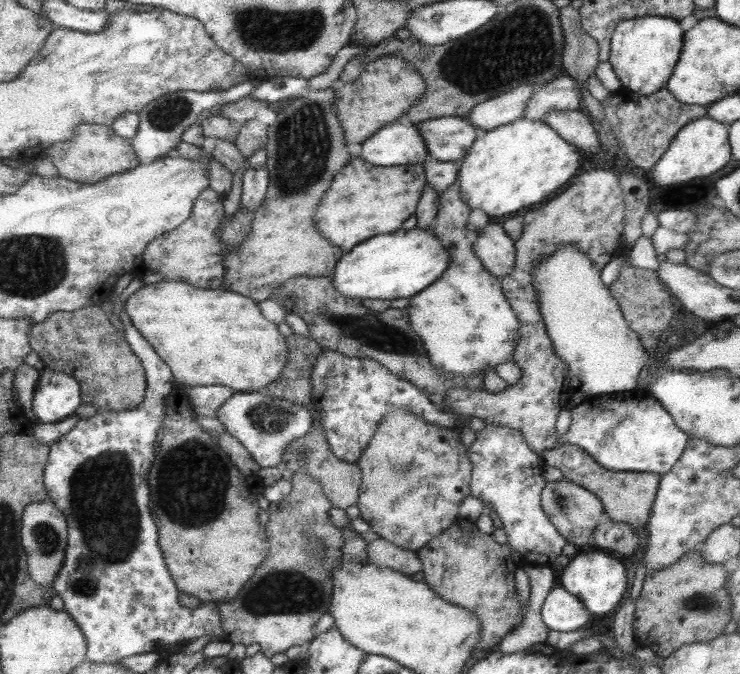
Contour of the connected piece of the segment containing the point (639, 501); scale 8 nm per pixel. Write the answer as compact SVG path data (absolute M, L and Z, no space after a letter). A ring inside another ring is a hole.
M558 443L557 446L540 453L546 465L559 468L563 478L592 491L601 501L608 520L627 523L632 529L645 526L661 480L659 473L628 473L607 470L594 461L579 446Z

